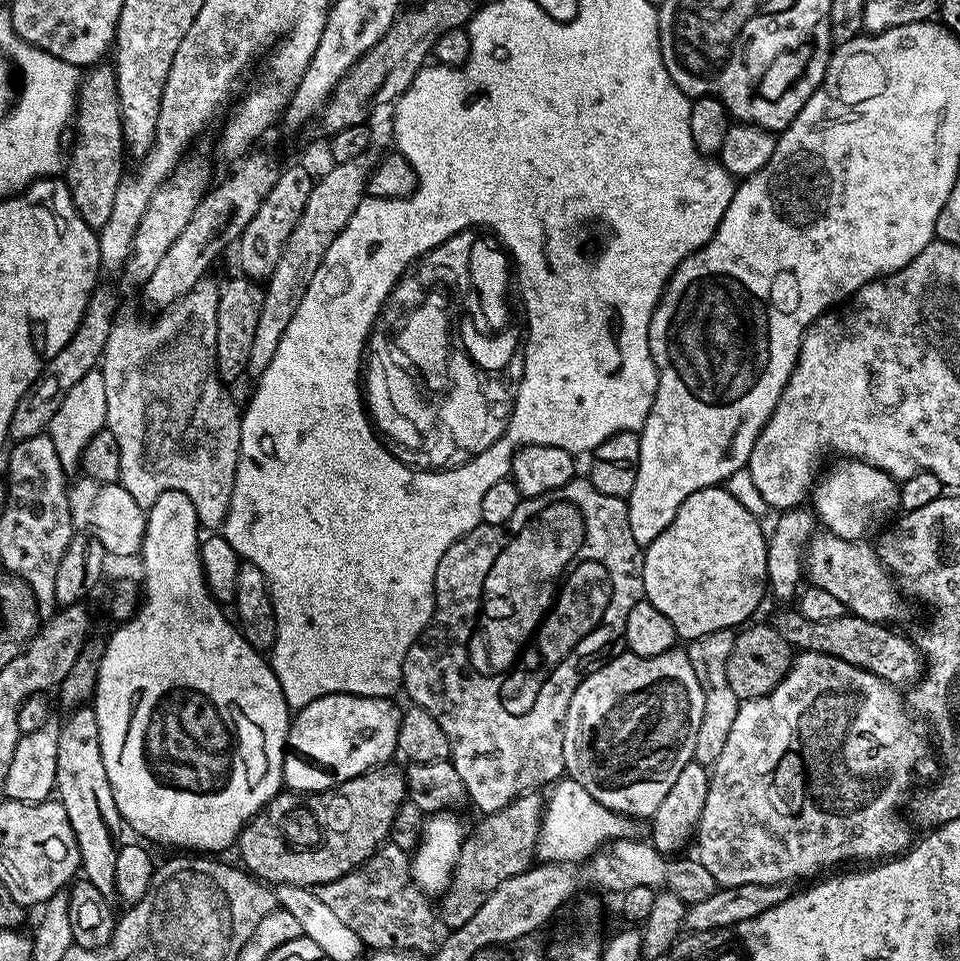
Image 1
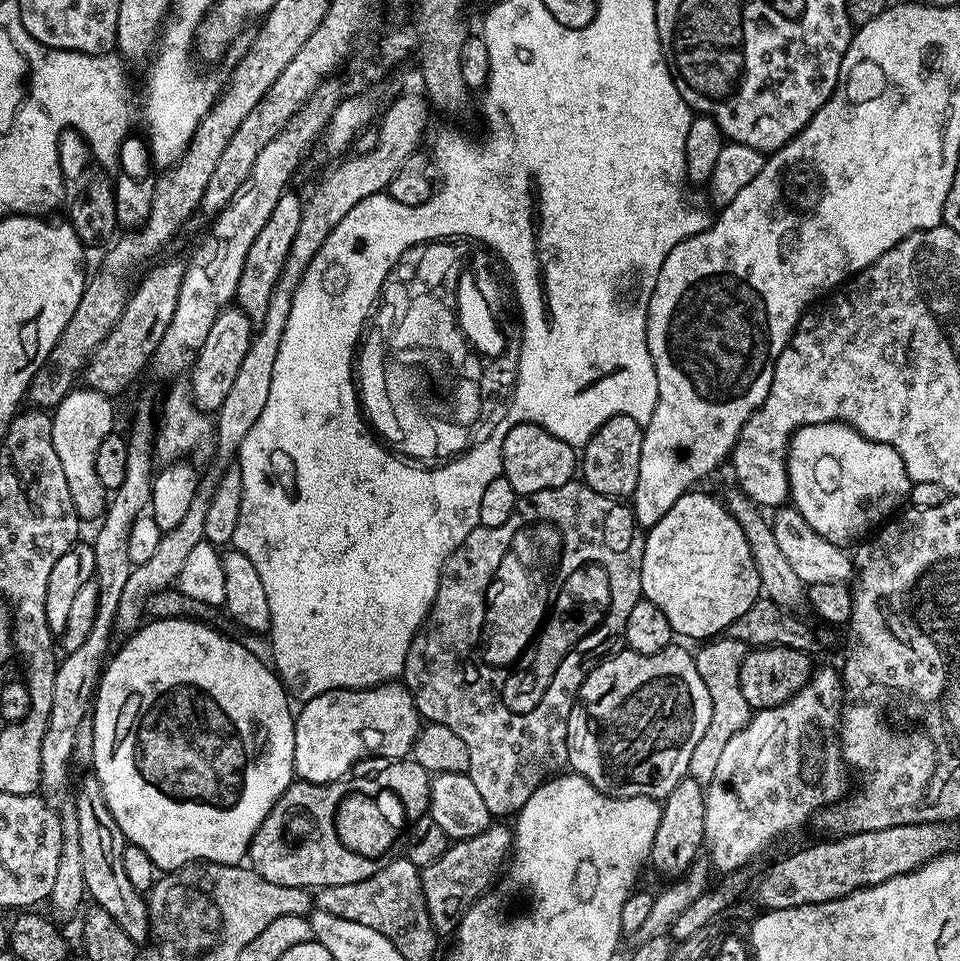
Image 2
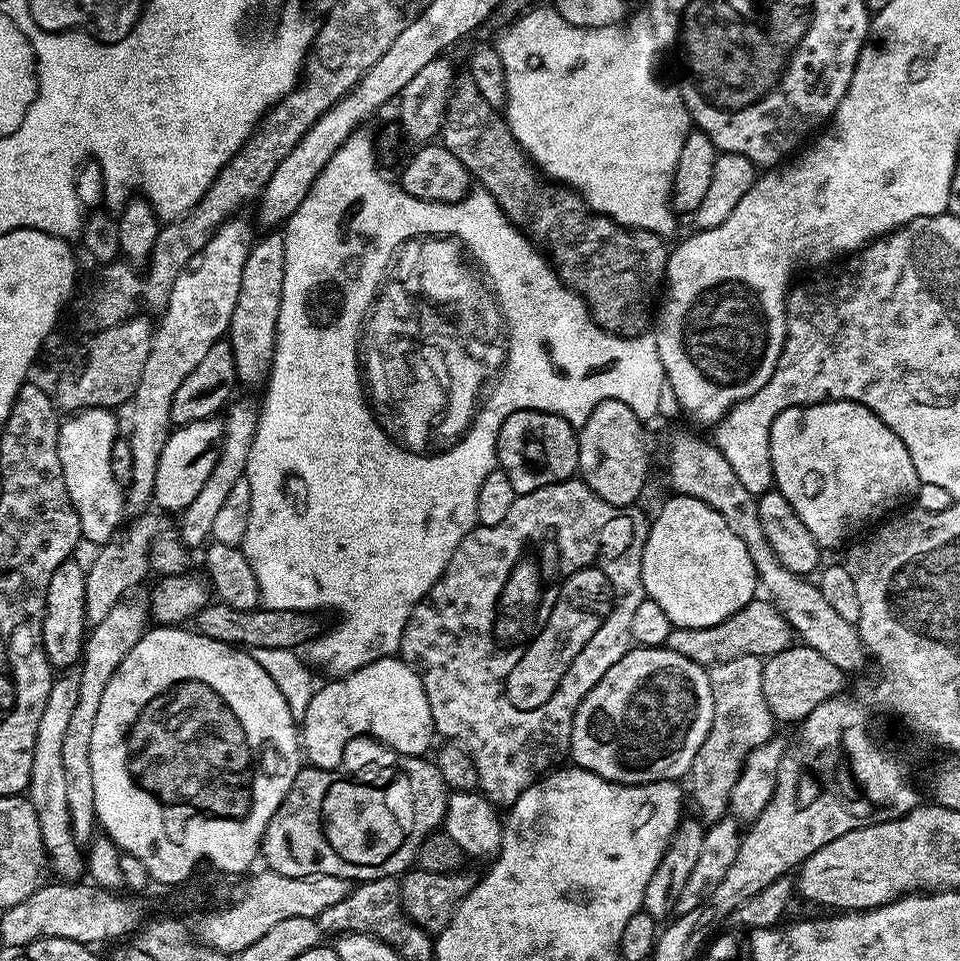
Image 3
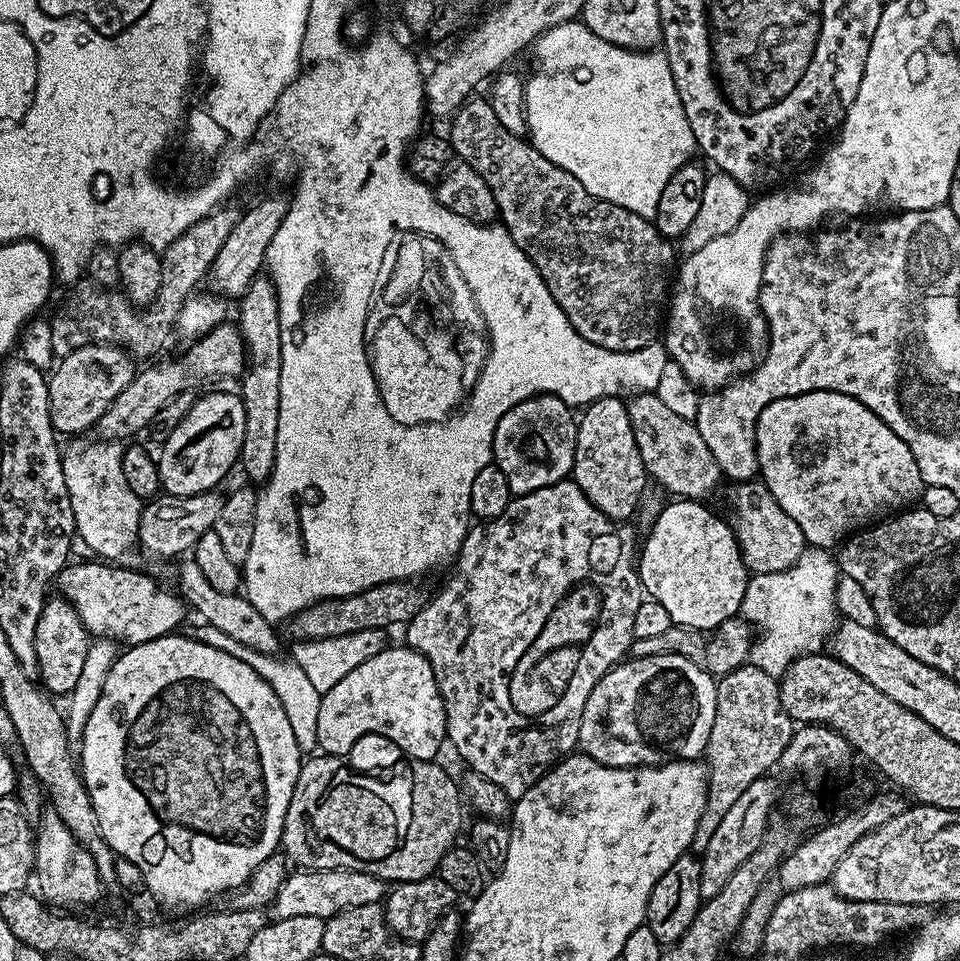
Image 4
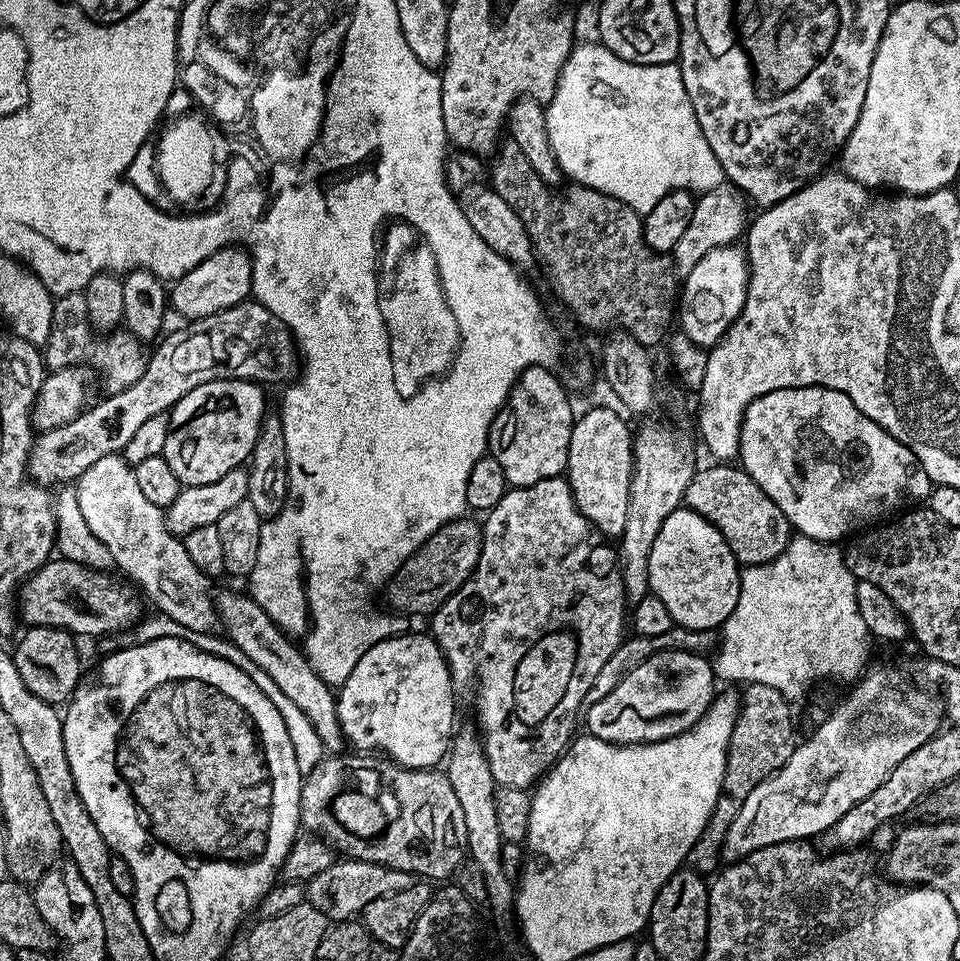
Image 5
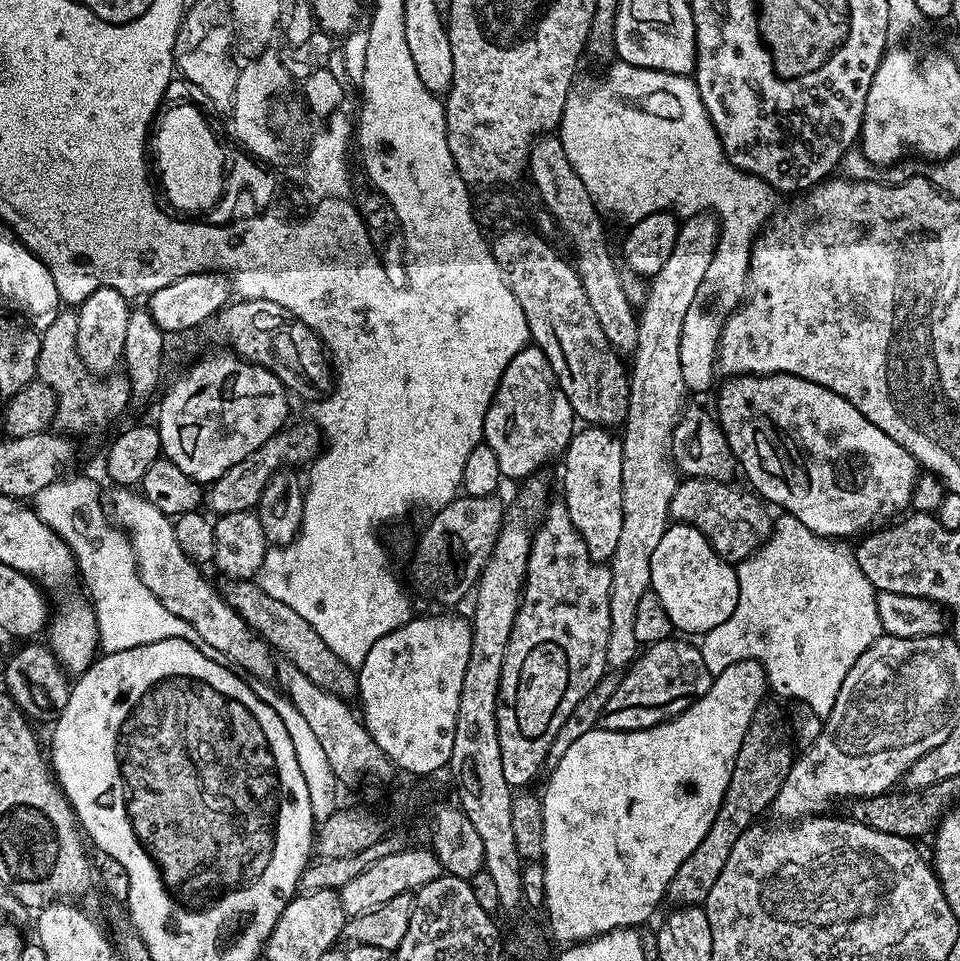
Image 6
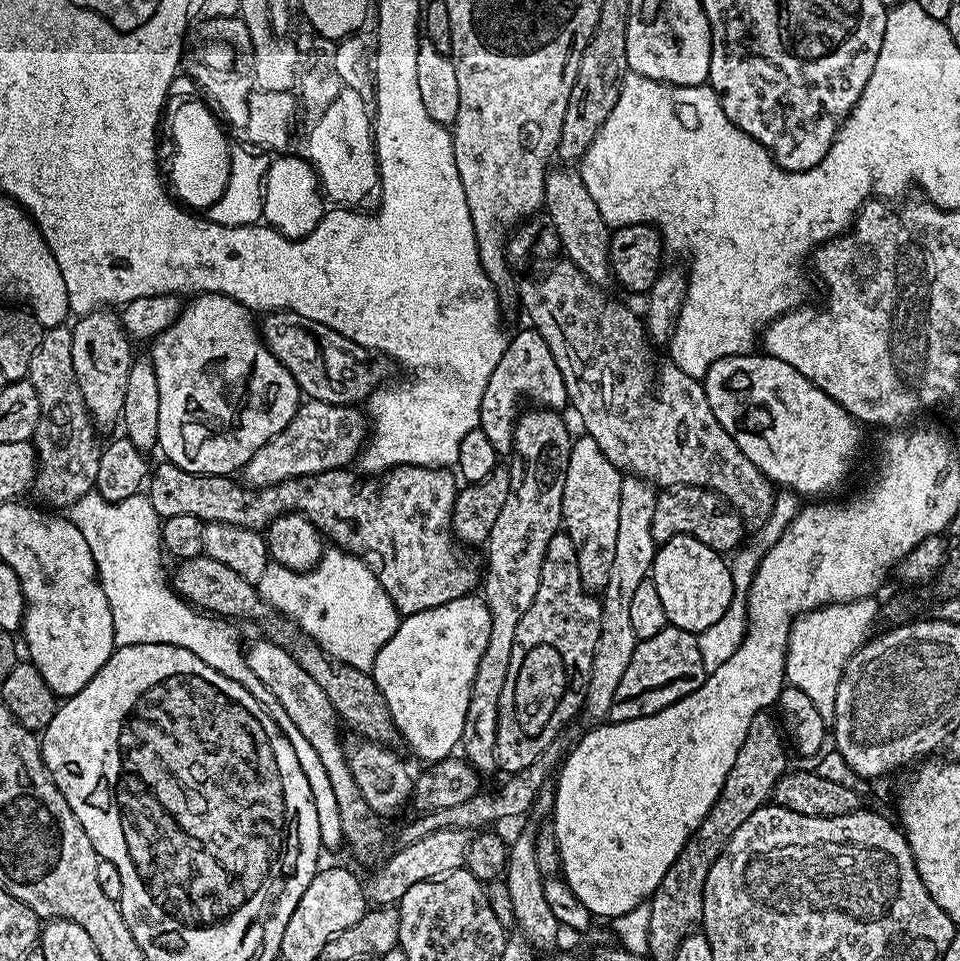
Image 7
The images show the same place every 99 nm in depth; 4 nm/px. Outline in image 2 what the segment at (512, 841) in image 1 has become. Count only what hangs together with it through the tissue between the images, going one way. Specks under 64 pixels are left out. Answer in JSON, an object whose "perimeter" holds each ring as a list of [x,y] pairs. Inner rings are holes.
{"perimeter":[[[494,822],[482,834],[474,834],[474,838],[449,843],[446,854],[438,862],[430,862],[420,869],[426,910],[437,934],[455,933],[468,907],[491,889],[488,887],[499,878],[503,868],[505,871],[512,854],[513,829],[504,824],[507,823]]]}

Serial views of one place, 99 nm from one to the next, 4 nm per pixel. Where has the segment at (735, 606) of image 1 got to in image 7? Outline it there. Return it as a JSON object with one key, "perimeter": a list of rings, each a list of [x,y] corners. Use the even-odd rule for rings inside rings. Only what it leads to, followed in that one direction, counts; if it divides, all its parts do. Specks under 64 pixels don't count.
{"perimeter":[[[675,536],[657,547],[650,579],[658,586],[669,625],[693,634],[702,633],[718,622],[734,593],[729,561],[721,553],[710,550],[710,546],[698,542],[698,538],[689,536]]]}

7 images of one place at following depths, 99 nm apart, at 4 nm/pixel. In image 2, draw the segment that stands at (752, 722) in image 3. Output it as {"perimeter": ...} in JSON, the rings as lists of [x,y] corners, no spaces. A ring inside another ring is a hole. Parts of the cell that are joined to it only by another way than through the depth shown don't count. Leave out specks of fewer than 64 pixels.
{"perimeter":[[[727,634],[709,639],[697,648],[700,649],[695,649],[694,655],[698,674],[702,674],[702,682],[706,682],[706,690],[710,690],[712,709],[710,710],[710,726],[706,726],[706,734],[702,734],[698,746],[694,746],[694,754],[690,754],[688,776],[707,786],[714,778],[714,770],[718,767],[722,750],[728,745],[730,738],[734,738],[734,734],[738,734],[748,725],[748,721],[754,715],[754,709],[749,706],[745,695],[742,694],[742,682],[740,681],[742,662],[750,648],[749,645]]]}

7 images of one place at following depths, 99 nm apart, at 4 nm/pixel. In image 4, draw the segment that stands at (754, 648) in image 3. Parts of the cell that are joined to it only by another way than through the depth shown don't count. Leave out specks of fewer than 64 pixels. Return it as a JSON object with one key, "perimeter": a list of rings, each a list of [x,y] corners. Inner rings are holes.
{"perimeter":[[[733,618],[713,628],[695,628],[672,624],[670,630],[662,634],[653,634],[650,638],[635,638],[630,649],[635,658],[661,656],[662,654],[678,654],[678,658],[686,658],[686,662],[694,662],[698,670],[719,678],[740,668],[748,659],[754,641],[754,628],[743,618]]]}

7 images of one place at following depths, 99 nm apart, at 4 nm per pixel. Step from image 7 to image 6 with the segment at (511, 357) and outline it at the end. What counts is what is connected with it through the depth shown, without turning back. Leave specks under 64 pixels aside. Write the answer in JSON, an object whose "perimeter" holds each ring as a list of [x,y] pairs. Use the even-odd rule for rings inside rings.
{"perimeter":[[[529,346],[518,350],[518,354],[514,354],[510,366],[506,366],[506,370],[498,382],[494,398],[486,410],[483,443],[488,444],[490,450],[494,450],[495,456],[498,457],[501,477],[508,479],[509,476],[510,479],[516,480],[515,482],[520,482],[539,473],[543,469],[540,467],[551,456],[563,457],[564,451],[568,449],[568,443],[574,435],[572,420],[574,421],[572,407],[562,390],[562,386],[556,380],[556,375],[546,358],[546,354],[542,354],[540,348]]]}

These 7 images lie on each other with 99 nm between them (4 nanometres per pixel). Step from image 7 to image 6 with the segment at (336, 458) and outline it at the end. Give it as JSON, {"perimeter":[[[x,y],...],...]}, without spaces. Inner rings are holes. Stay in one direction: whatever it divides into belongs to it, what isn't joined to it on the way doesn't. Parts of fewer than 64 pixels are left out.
{"perimeter":[[[311,422],[305,424],[296,424],[285,427],[268,439],[254,454],[242,458],[238,466],[230,466],[222,478],[211,481],[209,490],[206,492],[206,508],[209,513],[216,516],[225,516],[235,512],[250,512],[255,509],[257,502],[260,500],[260,492],[266,486],[266,482],[281,468],[289,466],[307,465],[316,459],[322,451],[322,437],[320,429]]]}

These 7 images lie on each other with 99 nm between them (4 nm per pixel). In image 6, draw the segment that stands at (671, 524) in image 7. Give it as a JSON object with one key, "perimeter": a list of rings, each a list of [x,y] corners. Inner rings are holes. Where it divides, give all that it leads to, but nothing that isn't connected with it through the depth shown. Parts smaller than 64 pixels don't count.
{"perimeter":[[[701,476],[684,478],[679,481],[674,490],[674,498],[670,498],[670,517],[675,523],[694,526],[710,542],[710,546],[729,564],[735,566],[746,559],[760,545],[767,542],[772,533],[774,516],[769,505],[751,487],[739,488],[736,482],[726,480],[707,480]]]}

